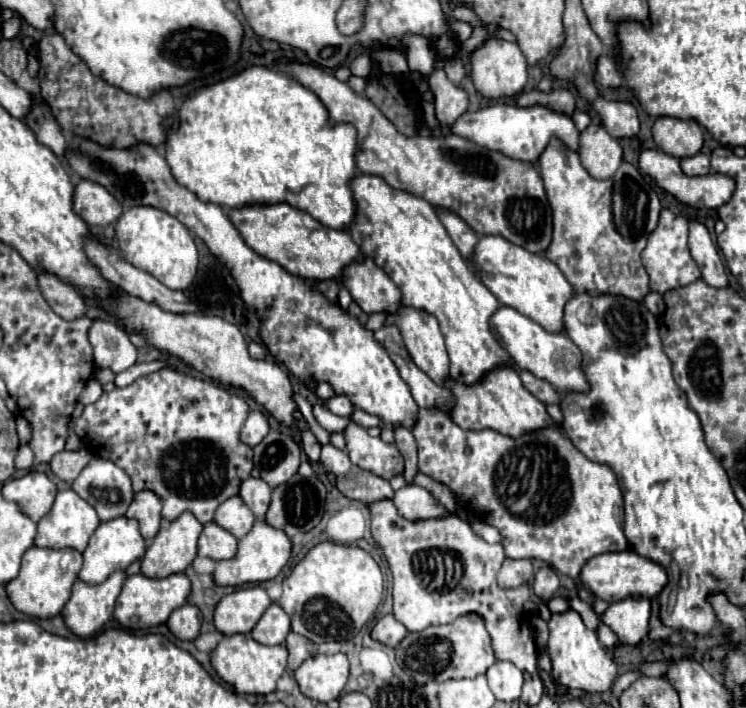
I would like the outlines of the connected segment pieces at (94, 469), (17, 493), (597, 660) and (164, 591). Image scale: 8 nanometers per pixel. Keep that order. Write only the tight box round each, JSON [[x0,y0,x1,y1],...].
[[73,458,133,522],[3,472,57,522],[547,610,619,692],[113,574,191,630]]

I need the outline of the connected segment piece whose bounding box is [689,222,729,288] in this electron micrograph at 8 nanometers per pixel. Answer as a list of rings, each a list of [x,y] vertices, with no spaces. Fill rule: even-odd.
[[[699,222],[689,224],[689,250],[693,260],[701,268],[701,278],[711,284],[713,288],[727,288],[729,278],[725,272],[725,266],[719,258],[719,252],[715,244],[711,242],[711,236],[707,228]]]

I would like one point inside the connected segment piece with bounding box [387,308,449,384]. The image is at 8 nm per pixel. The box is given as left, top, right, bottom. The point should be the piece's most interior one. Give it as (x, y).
(423, 339)

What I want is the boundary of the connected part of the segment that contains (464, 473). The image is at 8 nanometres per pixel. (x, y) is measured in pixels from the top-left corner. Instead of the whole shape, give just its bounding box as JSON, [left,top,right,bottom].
[413,410,629,578]

